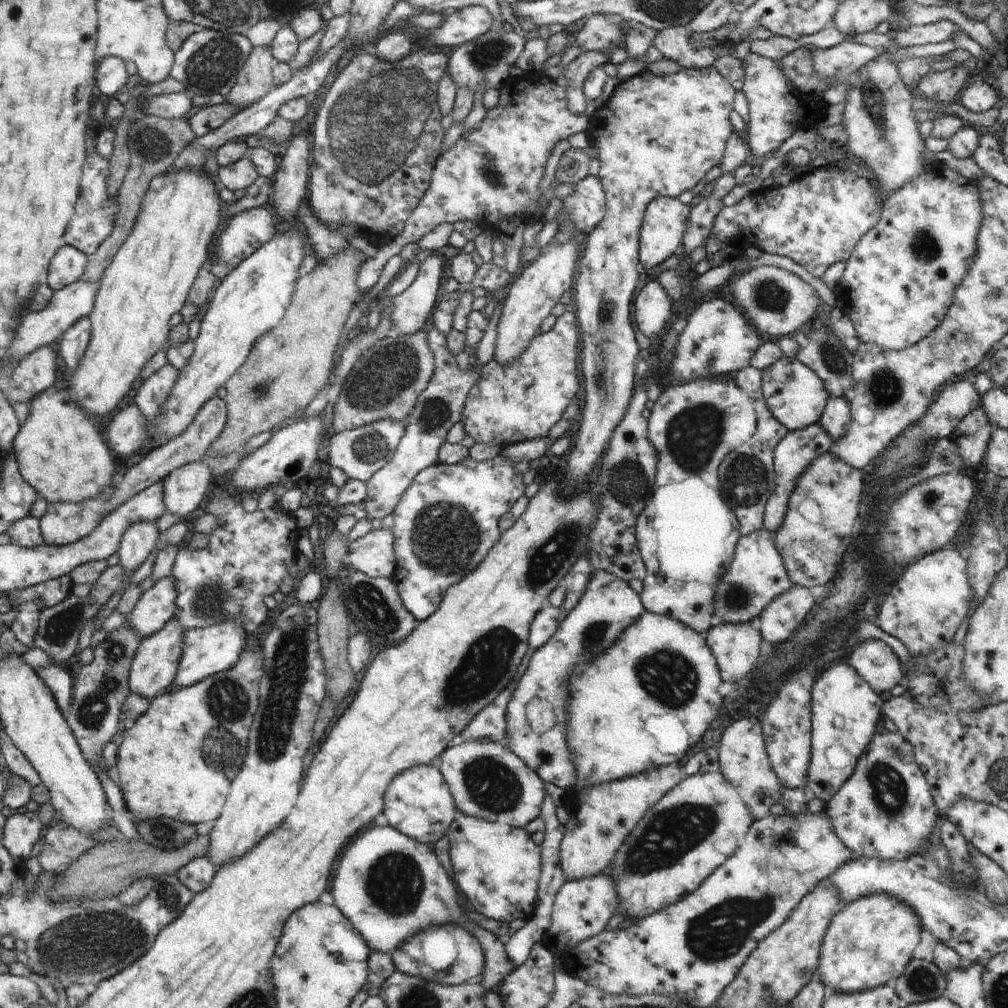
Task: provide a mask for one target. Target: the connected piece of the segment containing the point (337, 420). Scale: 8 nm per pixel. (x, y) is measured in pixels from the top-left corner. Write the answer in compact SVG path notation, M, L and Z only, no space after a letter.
M420 328L410 336L388 335L376 340L362 353L350 376L342 384L336 405L333 406L332 426L335 433L368 426L386 418L407 418L434 374L434 354L426 342L426 334L428 332Z

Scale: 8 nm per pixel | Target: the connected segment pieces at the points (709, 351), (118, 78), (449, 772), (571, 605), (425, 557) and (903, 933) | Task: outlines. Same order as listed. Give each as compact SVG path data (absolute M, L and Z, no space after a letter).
M724 299L702 302L688 316L684 332L674 348L674 358L668 368L668 378L673 384L684 384L691 380L723 378L750 365L754 352L762 346L761 334L740 312L737 306Z
M106 57L97 63L96 91L97 94L112 96L128 81L126 63L122 58Z
M464 742L449 746L440 755L440 772L448 786L459 814L526 828L541 816L546 798L544 781L519 756L497 742Z
M580 556L574 562L570 572L564 576L559 584L566 590L566 598L560 605L562 610L566 610L569 613L578 606L578 602L580 602L582 595L586 592L588 581L591 579L593 572L594 568L585 556Z
M501 454L484 462L477 462L470 457L455 465L439 462L418 472L418 476L392 512L394 524L390 529L394 534L396 554L396 570L391 579L400 594L402 604L416 620L423 621L432 616L438 610L448 587L474 572L490 548L500 540L500 518L524 495L525 484L522 477L516 472L514 462Z
M868 894L839 909L820 946L818 978L836 992L864 992L902 976L923 934L918 914L888 894Z

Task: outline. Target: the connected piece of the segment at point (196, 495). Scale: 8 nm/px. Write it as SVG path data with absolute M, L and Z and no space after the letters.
M204 462L188 463L162 480L162 502L169 513L184 520L210 493L212 470Z

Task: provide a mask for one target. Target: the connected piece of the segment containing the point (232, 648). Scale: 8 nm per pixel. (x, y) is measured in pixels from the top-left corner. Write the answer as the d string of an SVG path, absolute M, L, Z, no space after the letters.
M238 618L224 619L216 626L185 630L182 634L182 656L178 664L178 672L174 676L172 688L186 688L204 680L206 677L226 672L236 664L246 646L246 630L242 620Z

